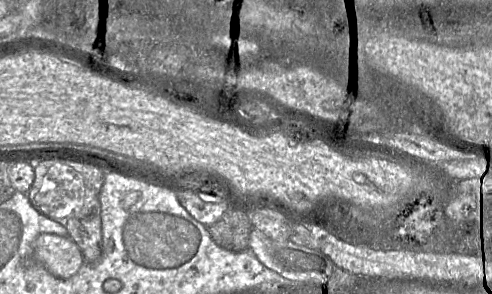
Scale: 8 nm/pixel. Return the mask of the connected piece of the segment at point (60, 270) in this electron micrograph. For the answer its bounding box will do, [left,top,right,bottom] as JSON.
[37,235,84,278]

